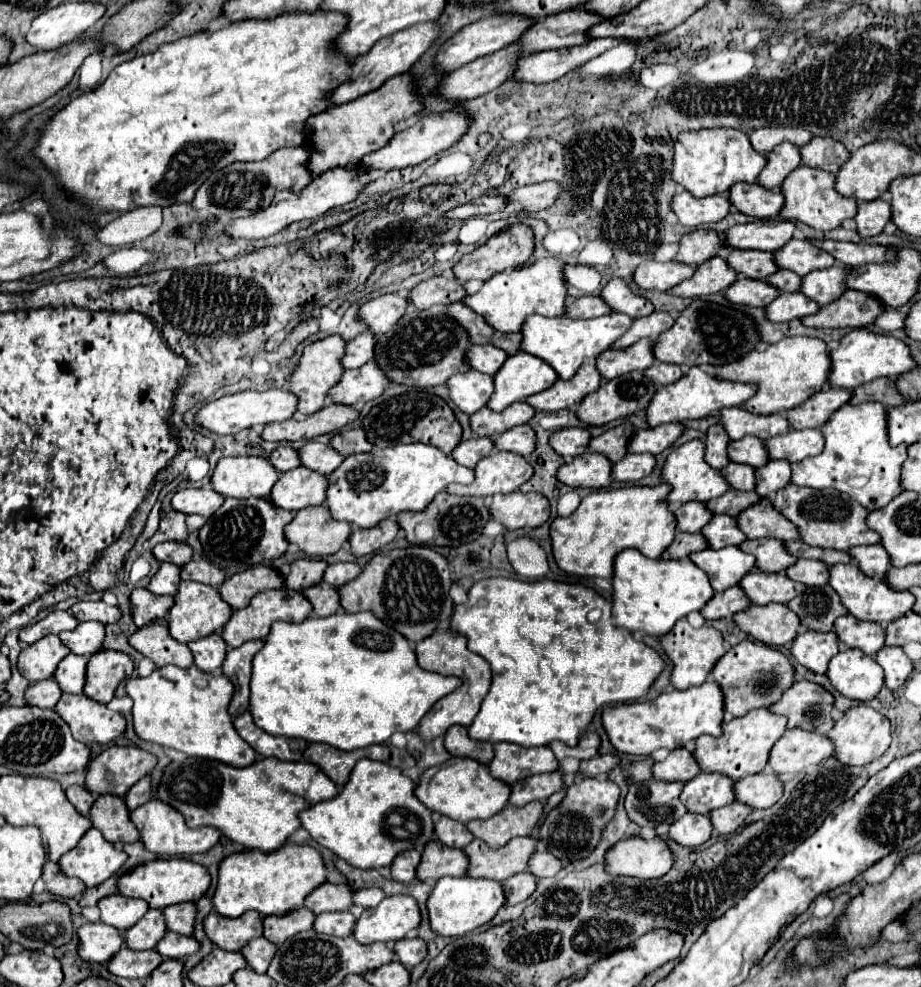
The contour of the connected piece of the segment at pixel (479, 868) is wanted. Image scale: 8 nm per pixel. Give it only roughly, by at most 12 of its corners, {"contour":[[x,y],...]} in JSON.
{"contour":[[515,837],[501,849],[473,839],[467,875],[505,881],[527,869],[537,839]]}

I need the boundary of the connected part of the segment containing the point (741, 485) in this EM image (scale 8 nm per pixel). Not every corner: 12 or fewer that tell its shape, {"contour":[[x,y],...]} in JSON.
{"contour":[[727,463],[723,479],[739,491],[755,489],[755,469]]}

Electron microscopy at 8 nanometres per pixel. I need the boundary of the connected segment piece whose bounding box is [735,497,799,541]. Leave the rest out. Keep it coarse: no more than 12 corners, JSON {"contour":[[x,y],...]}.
{"contour":[[771,499],[737,515],[747,539],[799,539],[797,527],[779,515]]}

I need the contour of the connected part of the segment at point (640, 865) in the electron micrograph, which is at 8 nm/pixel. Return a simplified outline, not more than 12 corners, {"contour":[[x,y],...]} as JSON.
{"contour":[[629,837],[607,849],[605,871],[663,877],[673,865],[667,843]]}

